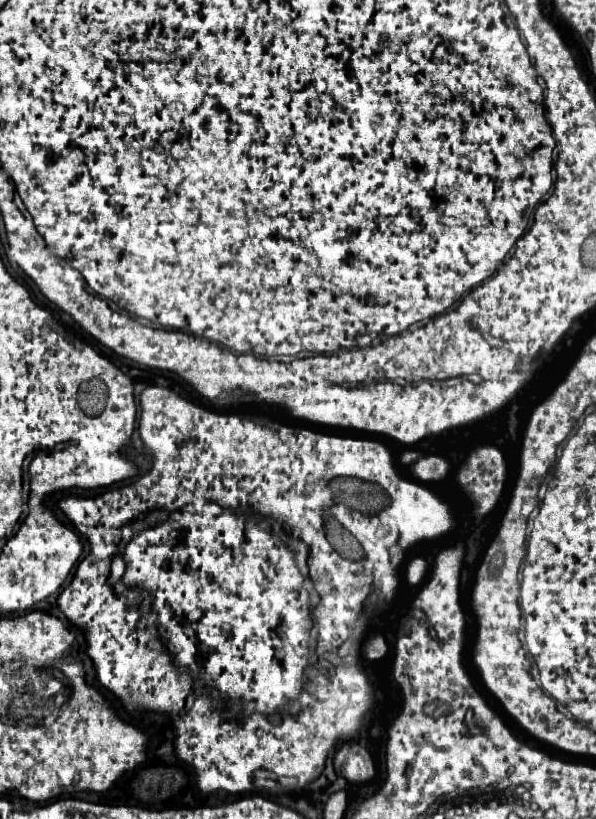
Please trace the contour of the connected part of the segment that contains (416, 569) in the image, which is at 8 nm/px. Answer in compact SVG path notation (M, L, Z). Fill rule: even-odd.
M417 556L417 558L411 558L411 560L405 564L403 576L405 576L407 584L413 584L413 586L417 586L417 584L421 584L421 582L425 580L425 574L427 574L427 570L429 570L429 564L427 564L427 560Z

